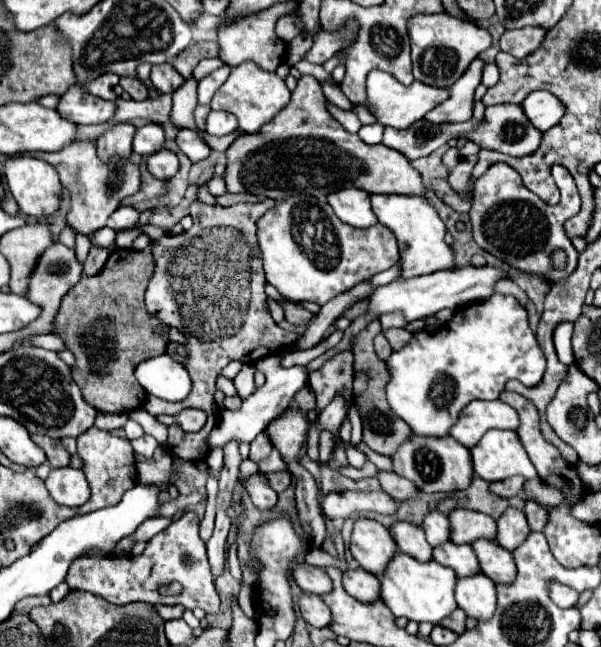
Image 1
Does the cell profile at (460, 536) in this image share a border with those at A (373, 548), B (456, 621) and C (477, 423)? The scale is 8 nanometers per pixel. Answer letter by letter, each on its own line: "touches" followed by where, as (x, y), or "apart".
A: apart
B: apart
C: apart

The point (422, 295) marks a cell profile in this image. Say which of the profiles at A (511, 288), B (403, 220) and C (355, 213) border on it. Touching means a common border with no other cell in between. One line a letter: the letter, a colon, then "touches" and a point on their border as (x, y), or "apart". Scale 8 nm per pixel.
A: touches (496, 284)
B: touches (429, 273)
C: apart

